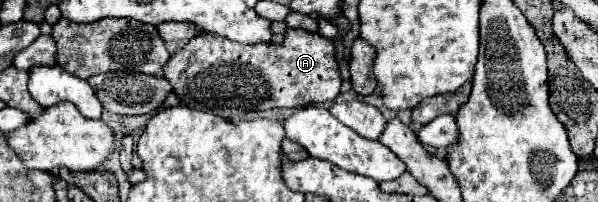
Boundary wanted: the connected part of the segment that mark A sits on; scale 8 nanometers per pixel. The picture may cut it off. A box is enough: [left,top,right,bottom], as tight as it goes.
[164,28,342,120]

